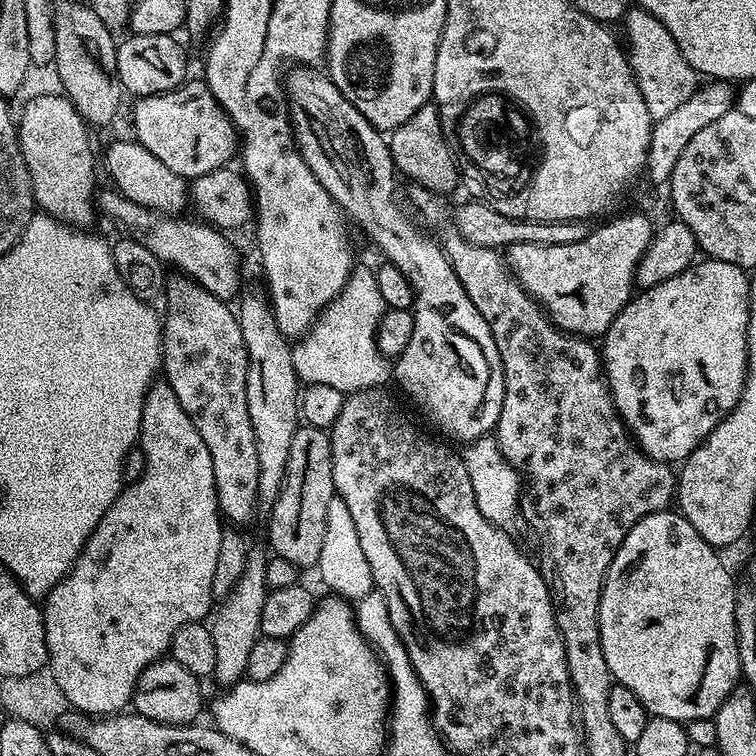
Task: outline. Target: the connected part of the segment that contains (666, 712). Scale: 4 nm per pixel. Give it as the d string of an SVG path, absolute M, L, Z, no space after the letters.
M665 510L646 514L646 518L639 520L635 526L622 538L622 546L614 554L614 558L608 567L608 573L604 579L604 589L600 595L600 609L598 610L598 622L600 623L600 637L602 638L602 654L606 654L606 666L610 666L610 674L613 681L626 690L634 690L634 698L642 702L649 717L661 716L662 718L674 718L681 722L689 720L710 720L715 717L716 711L726 702L726 698L741 683L740 655L738 654L738 642L736 641L736 585L737 581L732 580L726 565L720 561L721 553L707 544L690 526L685 516L679 511Z

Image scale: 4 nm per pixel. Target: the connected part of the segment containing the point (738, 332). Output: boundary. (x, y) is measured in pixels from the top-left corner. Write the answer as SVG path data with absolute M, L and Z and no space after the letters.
M711 258L701 259L692 267L682 270L682 274L678 274L653 288L637 291L629 300L628 305L614 318L614 322L609 326L608 331L604 333L602 337L602 343L604 343L604 348L602 344L602 363L608 381L608 388L612 391L612 401L618 410L618 414L624 419L628 431L632 433L632 439L639 444L643 452L650 458L665 462L683 462L687 460L688 455L707 438L710 430L714 430L714 426L718 426L718 422L722 418L726 418L726 414L730 414L730 410L734 410L734 406L742 394L744 380L748 377L749 279L749 273L745 269L734 266L730 262L722 262Z

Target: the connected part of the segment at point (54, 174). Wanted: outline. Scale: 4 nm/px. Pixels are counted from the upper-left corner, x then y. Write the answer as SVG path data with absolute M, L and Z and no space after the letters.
M36 96L24 109L18 112L18 131L20 152L29 168L30 182L33 186L33 198L35 207L43 215L52 216L55 220L61 220L63 224L73 226L88 226L92 215L97 215L98 208L94 203L96 188L96 168L98 172L98 156L92 153L92 144L88 141L89 125L76 112L75 106L67 96Z

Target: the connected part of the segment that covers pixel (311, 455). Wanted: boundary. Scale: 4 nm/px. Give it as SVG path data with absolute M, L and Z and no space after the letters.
M297 427L294 438L290 438L284 485L266 516L271 551L298 570L315 569L322 554L322 538L326 538L326 512L335 496L331 435L323 428Z

